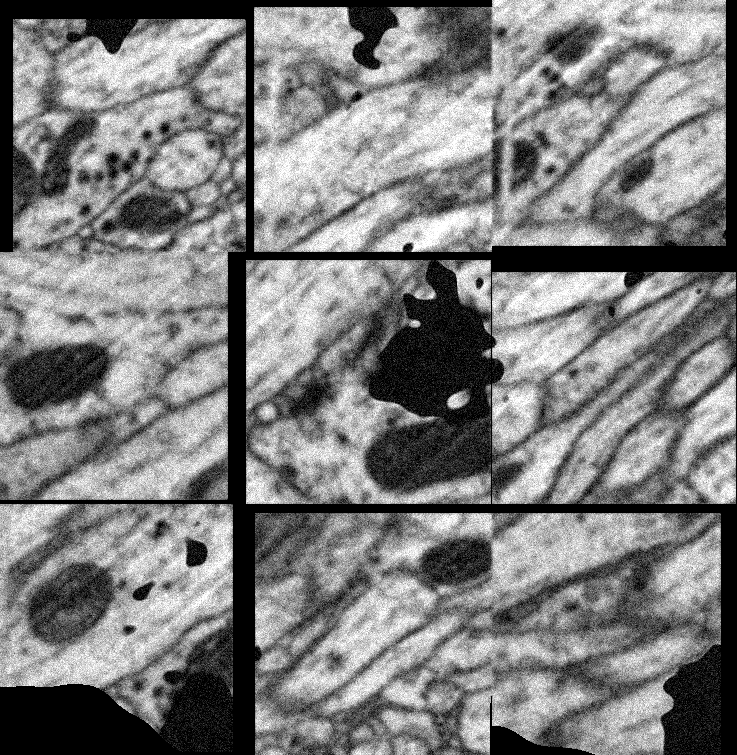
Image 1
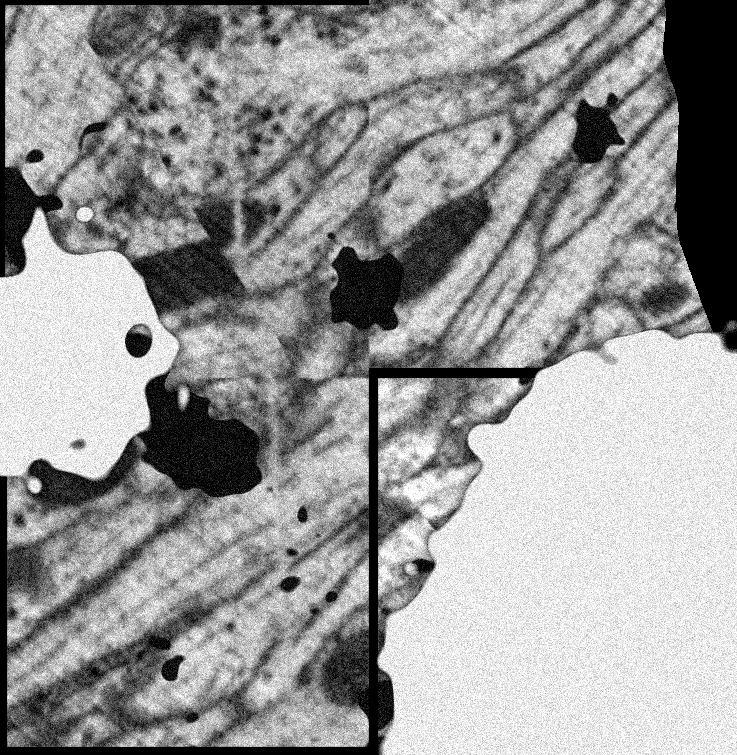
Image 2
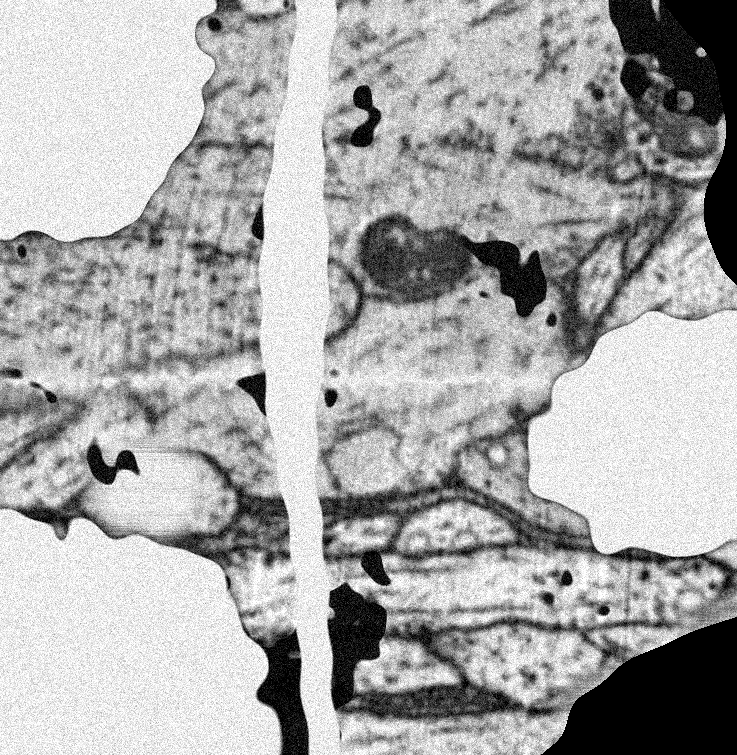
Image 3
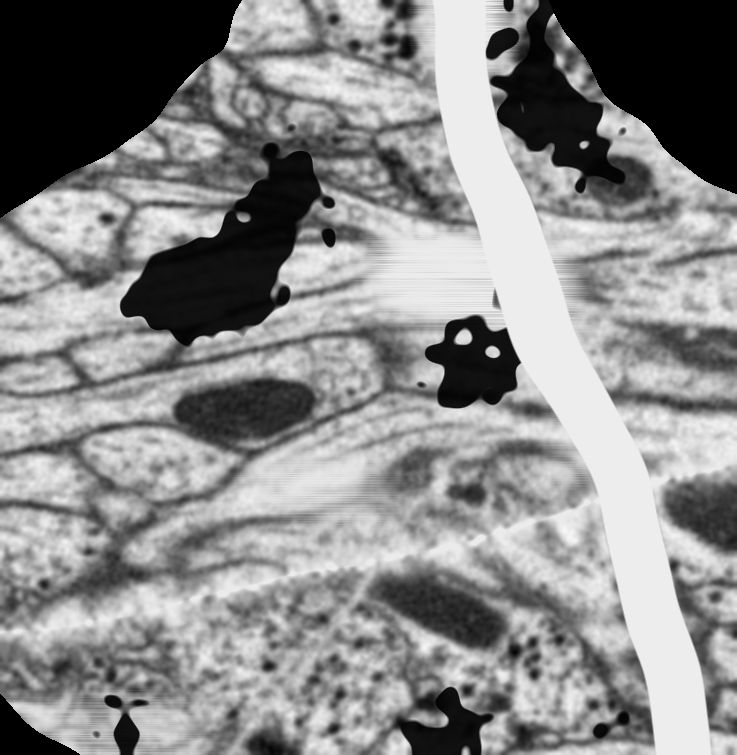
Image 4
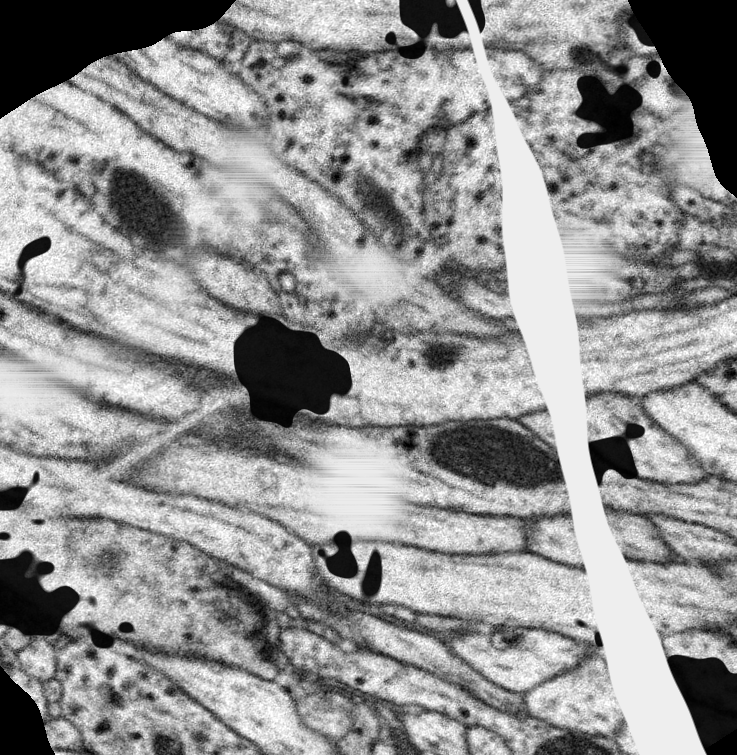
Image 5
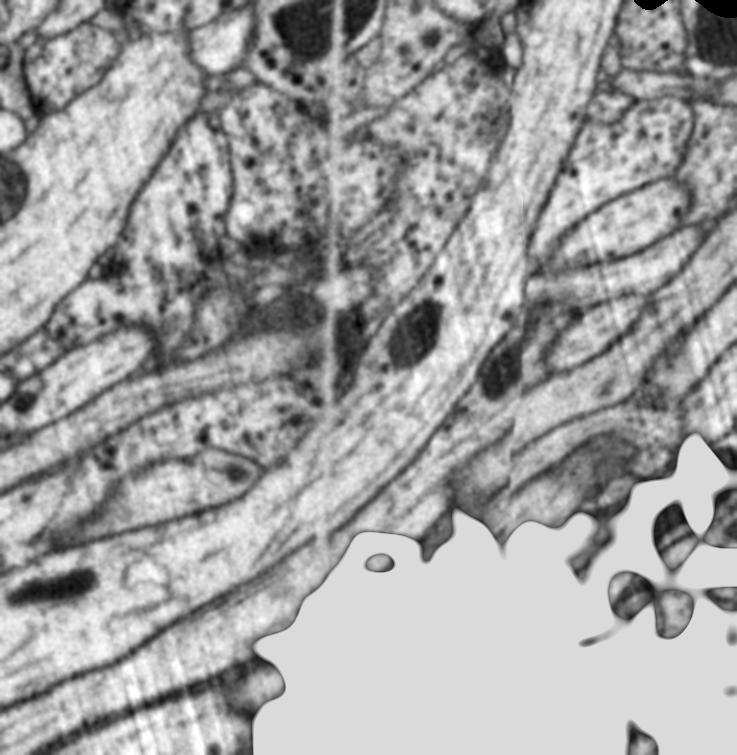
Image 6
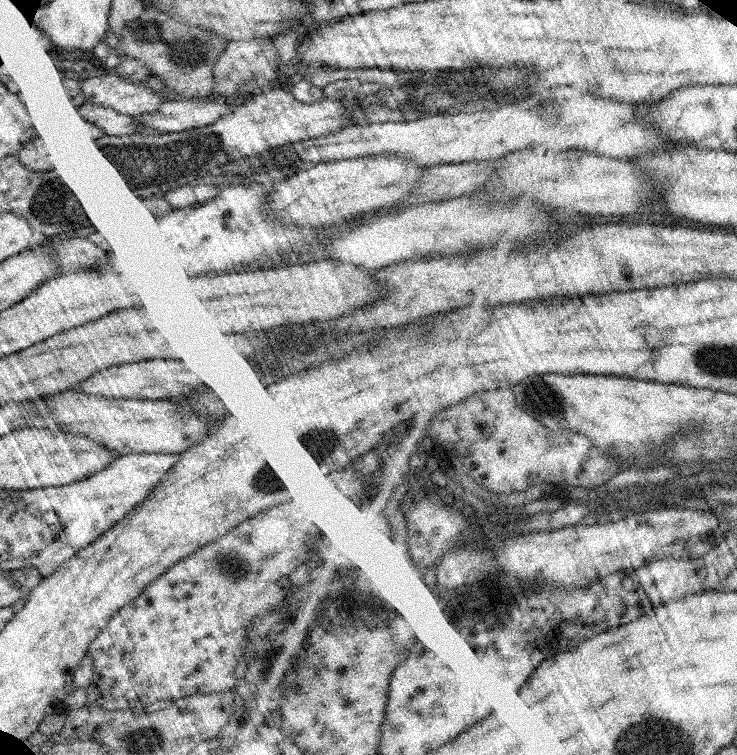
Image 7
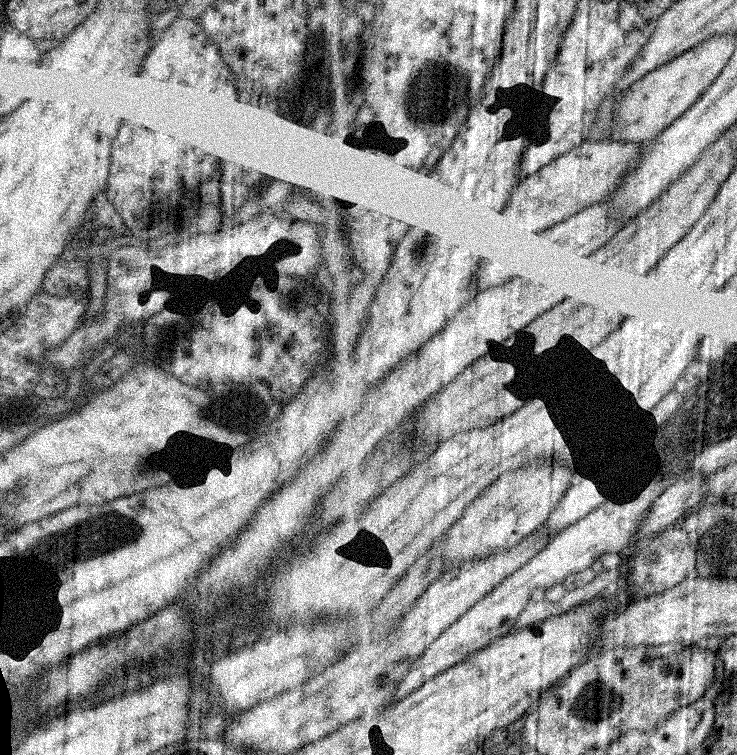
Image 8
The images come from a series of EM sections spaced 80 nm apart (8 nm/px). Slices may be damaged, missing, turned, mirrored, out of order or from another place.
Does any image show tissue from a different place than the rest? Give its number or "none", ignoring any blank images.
3

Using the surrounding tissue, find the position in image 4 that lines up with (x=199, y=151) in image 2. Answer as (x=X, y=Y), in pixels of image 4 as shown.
(x=352, y=657)

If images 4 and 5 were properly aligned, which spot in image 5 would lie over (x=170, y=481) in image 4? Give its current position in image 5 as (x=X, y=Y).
(x=614, y=407)

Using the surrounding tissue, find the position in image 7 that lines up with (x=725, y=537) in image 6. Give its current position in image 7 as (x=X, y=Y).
(x=119, y=114)

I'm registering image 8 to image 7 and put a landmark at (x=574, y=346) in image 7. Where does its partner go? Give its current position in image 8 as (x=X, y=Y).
(x=243, y=482)

